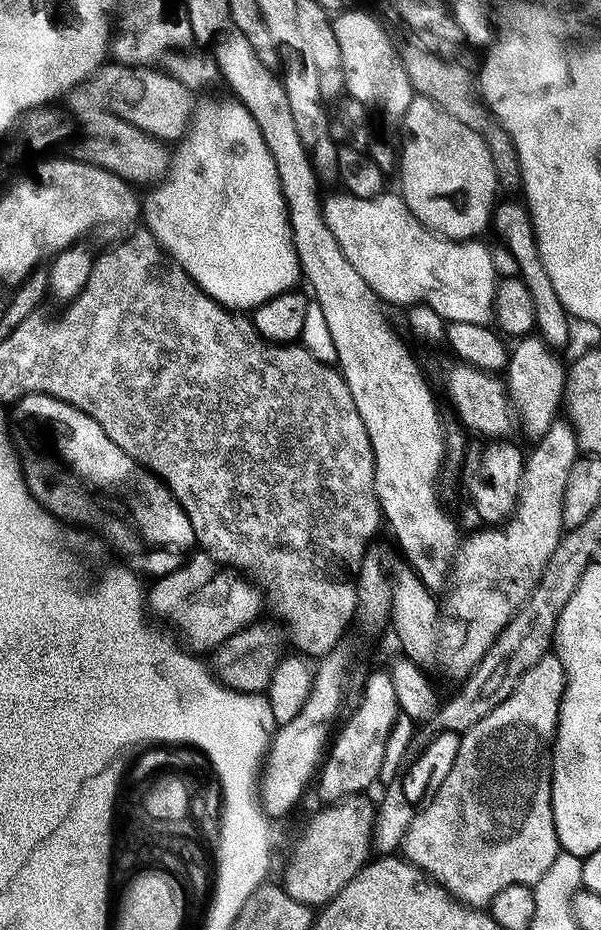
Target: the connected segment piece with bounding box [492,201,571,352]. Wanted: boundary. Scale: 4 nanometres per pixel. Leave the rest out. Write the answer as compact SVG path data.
M504 201L497 203L493 209L492 228L502 238L503 247L514 258L518 268L517 275L530 292L537 333L541 340L553 351L562 351L561 349L566 347L570 340L569 323L571 321L559 298L557 298L557 294L554 293L553 283L550 282L550 276L546 273L541 256L538 254L537 240L535 234L533 234L532 219L527 207L519 201L517 203Z

